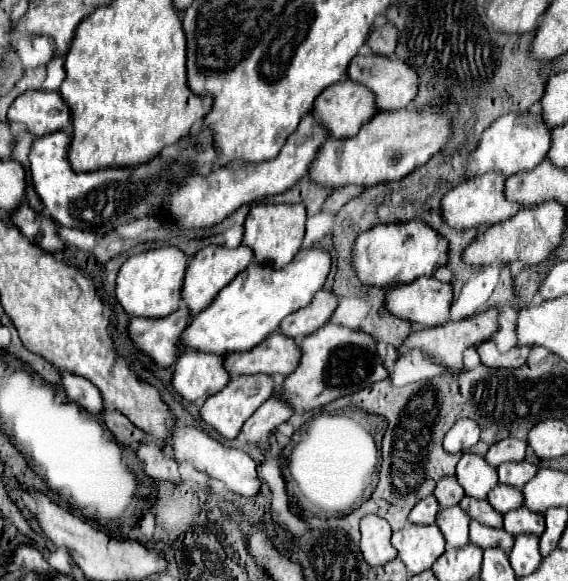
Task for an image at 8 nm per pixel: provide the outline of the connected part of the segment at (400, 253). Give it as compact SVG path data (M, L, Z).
M412 220L406 224L380 224L372 230L360 234L352 246L352 266L358 280L364 286L398 286L410 284L420 276L432 276L436 268L444 266L448 260L448 242L424 226L424 222Z

